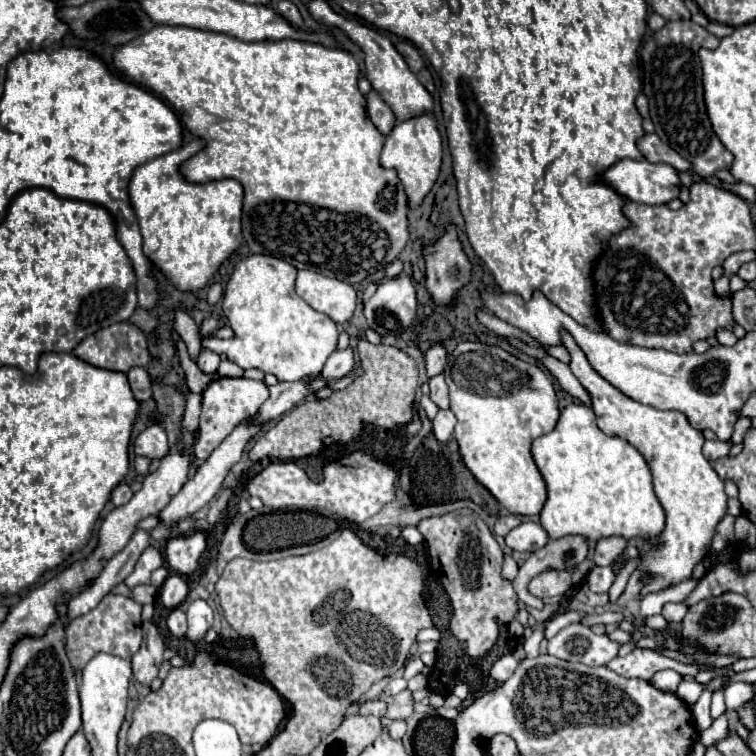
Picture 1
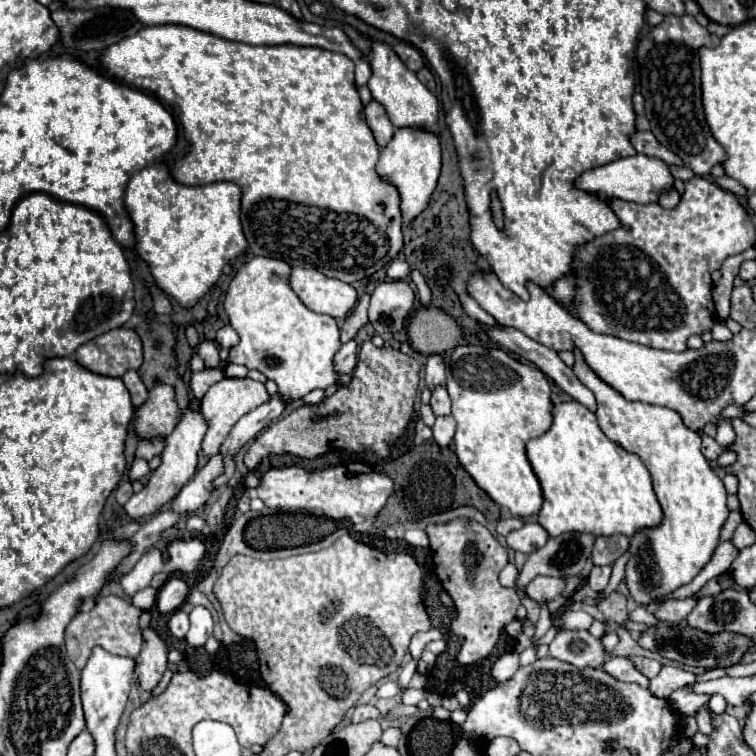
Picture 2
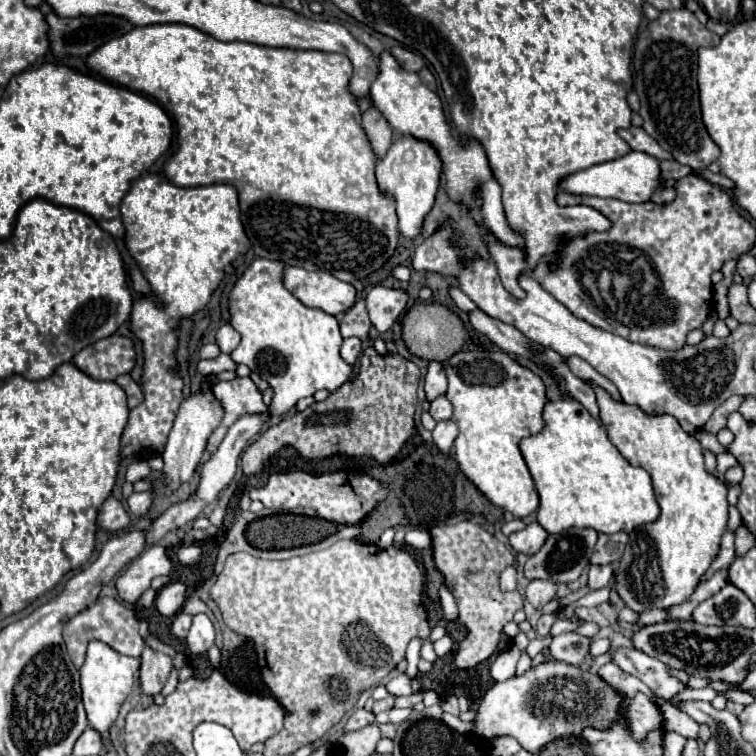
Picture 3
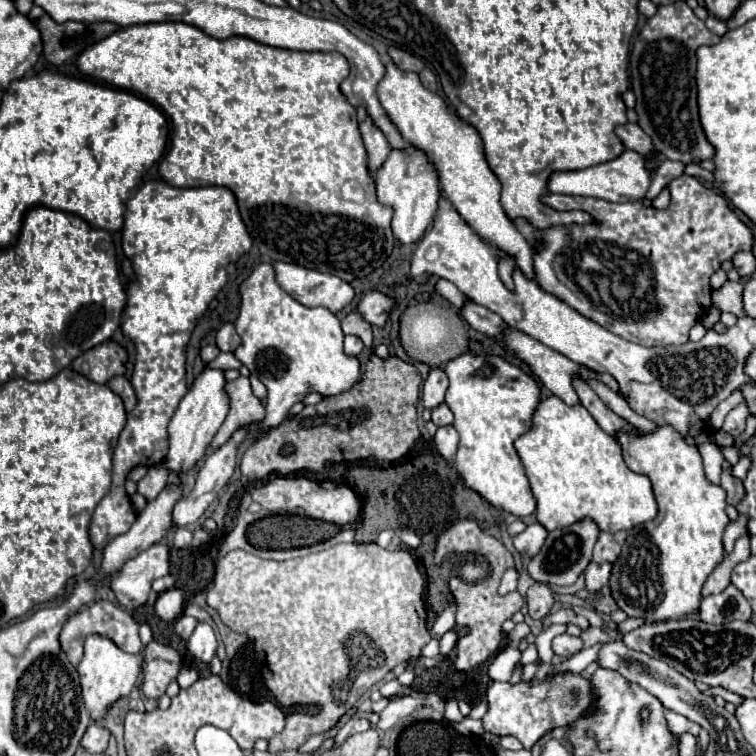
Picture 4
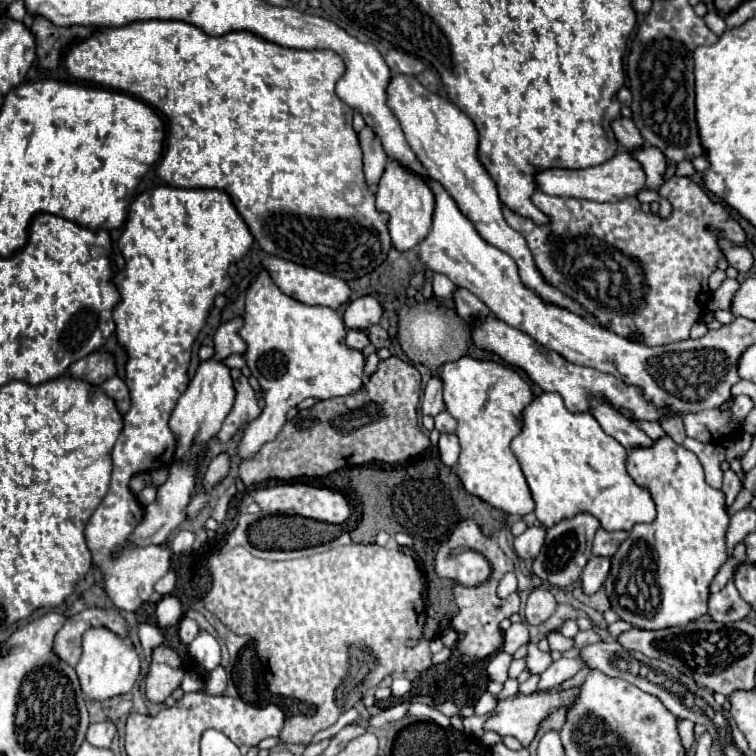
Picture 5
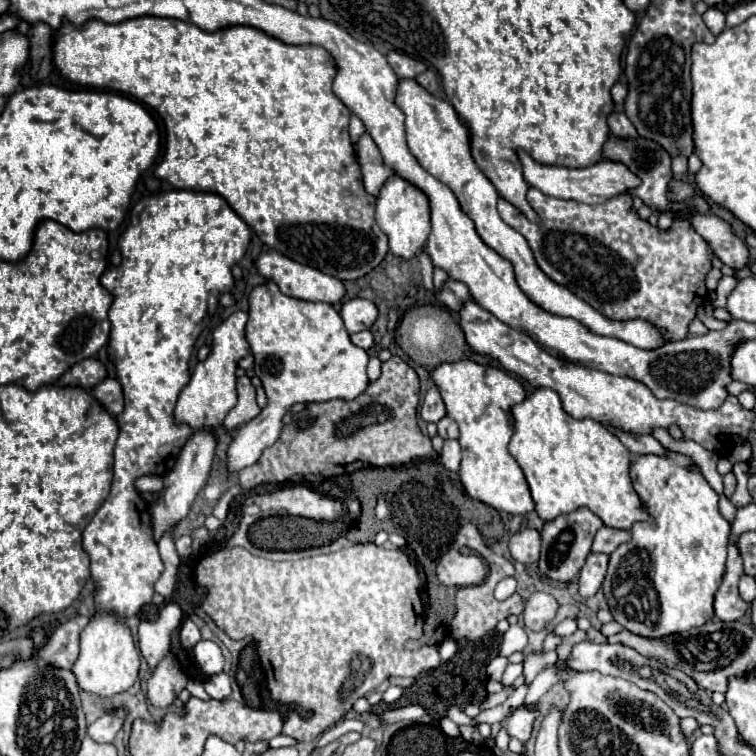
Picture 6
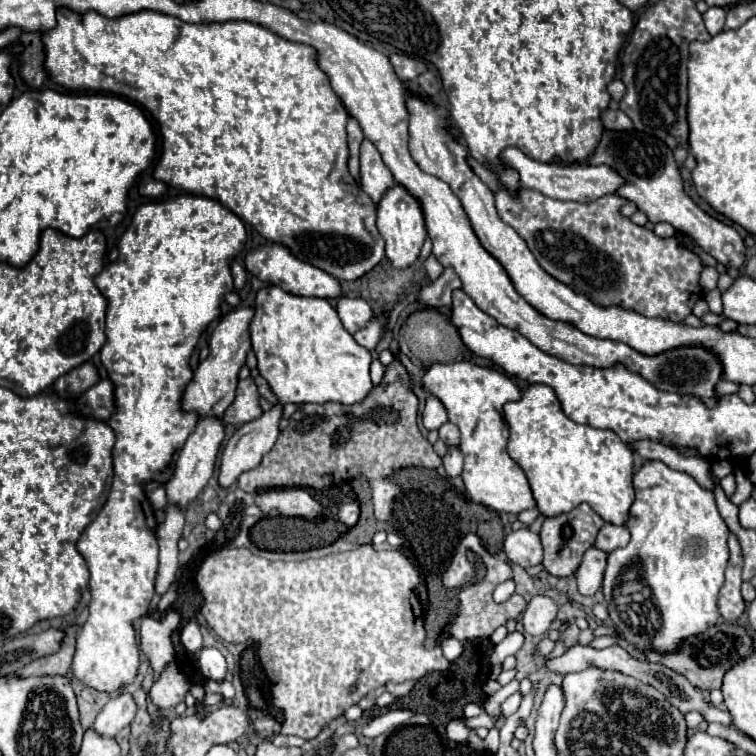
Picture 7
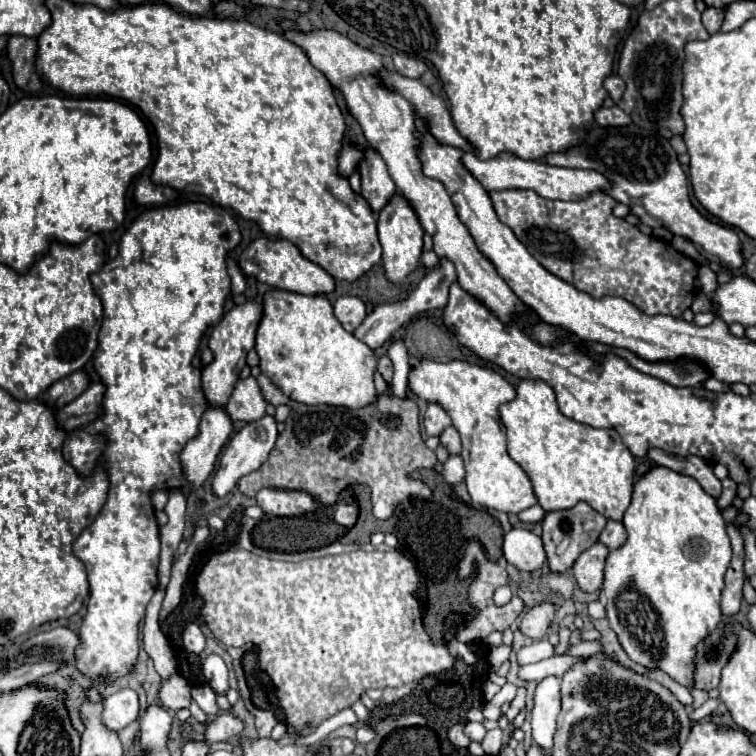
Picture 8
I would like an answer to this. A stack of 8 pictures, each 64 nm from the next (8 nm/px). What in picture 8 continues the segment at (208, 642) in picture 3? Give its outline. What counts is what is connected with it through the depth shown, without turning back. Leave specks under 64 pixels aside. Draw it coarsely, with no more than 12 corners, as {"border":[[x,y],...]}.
{"border":[[216,654],[202,664],[204,678],[216,694],[226,696],[228,668]]}

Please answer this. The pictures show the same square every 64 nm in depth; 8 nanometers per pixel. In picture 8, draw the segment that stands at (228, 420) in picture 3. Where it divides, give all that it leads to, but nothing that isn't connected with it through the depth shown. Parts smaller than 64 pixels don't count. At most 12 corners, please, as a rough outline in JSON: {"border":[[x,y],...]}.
{"border":[[254,376],[238,380],[226,404],[232,420],[254,422],[266,400]]}

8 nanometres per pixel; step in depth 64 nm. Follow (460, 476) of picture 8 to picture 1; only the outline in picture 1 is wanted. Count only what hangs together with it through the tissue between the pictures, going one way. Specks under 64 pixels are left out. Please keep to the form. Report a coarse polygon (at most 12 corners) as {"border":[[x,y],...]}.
{"border":[[440,410],[434,418],[434,436],[448,442],[454,434],[456,416]]}

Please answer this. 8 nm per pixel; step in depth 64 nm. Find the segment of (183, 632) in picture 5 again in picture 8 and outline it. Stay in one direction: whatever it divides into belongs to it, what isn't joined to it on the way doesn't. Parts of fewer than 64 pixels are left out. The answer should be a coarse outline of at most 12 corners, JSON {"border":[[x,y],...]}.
{"border":[[188,624],[182,634],[184,648],[200,654],[206,646],[198,624]]}

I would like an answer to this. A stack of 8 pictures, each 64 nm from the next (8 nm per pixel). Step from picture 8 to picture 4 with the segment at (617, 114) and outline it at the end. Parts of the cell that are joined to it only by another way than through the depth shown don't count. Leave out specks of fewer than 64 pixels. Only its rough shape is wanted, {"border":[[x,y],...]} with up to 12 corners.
{"border":[[638,124],[616,126],[616,136],[628,150],[652,154],[652,140]]}

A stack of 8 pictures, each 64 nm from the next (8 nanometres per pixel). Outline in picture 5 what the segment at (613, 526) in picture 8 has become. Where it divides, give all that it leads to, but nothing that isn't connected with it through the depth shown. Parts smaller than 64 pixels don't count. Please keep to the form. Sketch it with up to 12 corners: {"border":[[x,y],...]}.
{"border":[[600,528],[594,536],[592,554],[612,558],[628,532]]}

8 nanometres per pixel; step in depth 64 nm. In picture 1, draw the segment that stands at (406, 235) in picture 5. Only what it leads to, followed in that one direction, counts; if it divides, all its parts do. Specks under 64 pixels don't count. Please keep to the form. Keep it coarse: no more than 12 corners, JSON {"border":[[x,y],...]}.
{"border":[[432,116],[396,122],[380,166],[418,208],[442,162]]}

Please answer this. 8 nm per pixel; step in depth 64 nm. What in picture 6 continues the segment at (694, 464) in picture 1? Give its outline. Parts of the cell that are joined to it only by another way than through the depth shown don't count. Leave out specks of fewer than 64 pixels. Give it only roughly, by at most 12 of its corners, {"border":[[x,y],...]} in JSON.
{"border":[[638,456],[654,524],[610,554],[624,630],[664,638],[714,618],[730,524],[694,462]]}

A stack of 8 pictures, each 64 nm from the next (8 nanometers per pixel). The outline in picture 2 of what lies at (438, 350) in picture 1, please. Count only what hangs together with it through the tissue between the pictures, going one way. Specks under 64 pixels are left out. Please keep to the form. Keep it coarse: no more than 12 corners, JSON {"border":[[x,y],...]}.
{"border":[[428,356],[424,380],[430,392],[446,384],[444,362]]}

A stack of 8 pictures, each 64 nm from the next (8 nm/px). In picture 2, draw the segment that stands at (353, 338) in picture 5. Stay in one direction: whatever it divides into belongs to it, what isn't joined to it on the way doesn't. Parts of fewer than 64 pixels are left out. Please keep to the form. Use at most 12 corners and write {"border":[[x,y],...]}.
{"border":[[358,342],[342,344],[336,354],[340,374],[352,372],[358,358]]}

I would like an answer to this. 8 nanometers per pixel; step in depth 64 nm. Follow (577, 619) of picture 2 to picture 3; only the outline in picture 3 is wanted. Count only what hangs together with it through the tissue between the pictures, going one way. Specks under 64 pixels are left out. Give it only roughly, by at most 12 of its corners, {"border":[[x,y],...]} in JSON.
{"border":[[558,620],[550,628],[550,636],[558,636],[562,632],[570,632],[576,626],[584,624],[578,622]]}

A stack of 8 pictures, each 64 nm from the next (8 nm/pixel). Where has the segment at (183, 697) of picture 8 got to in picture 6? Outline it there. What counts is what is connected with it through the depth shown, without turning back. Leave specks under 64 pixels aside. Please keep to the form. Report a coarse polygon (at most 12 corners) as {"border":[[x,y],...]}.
{"border":[[174,654],[148,680],[152,706],[168,708],[186,688]]}

